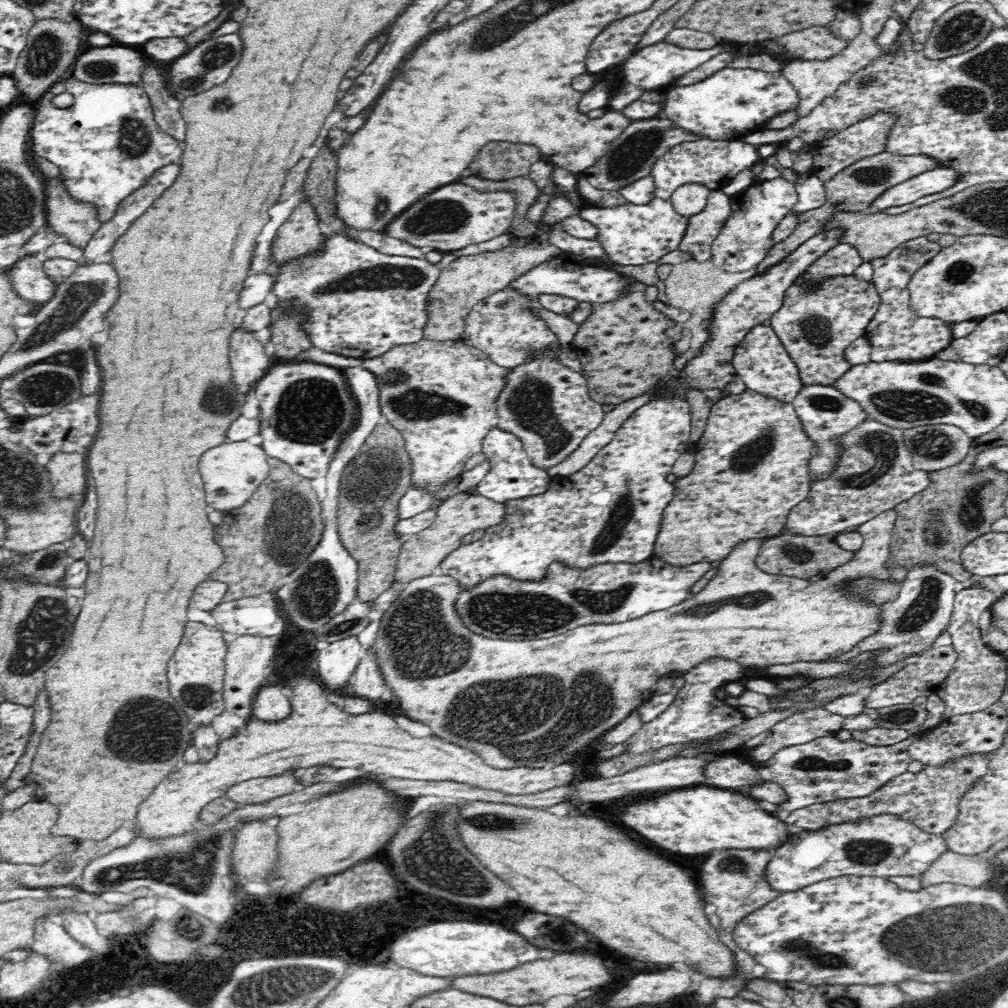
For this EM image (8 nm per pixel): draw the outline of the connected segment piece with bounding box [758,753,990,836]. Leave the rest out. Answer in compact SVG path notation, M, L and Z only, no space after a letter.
M980 753L962 757L955 763L950 763L946 768L926 768L918 774L906 772L888 781L882 788L873 792L870 796L860 798L847 798L833 800L827 803L816 803L798 808L798 810L780 810L778 805L768 800L758 801L764 810L776 814L782 822L791 828L793 834L815 831L826 828L828 825L871 819L881 814L894 814L910 823L918 829L935 835L942 836L956 822L959 813L960 799L979 781L988 774L990 764L988 759Z

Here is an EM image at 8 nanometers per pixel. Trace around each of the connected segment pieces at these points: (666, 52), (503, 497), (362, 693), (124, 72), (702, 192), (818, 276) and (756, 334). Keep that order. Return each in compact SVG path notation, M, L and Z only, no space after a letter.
M663 41L640 49L622 63L622 80L620 80L620 86L614 89L614 94L610 97L608 108L614 111L621 111L631 102L638 100L646 91L656 91L662 87L669 86L674 80L680 78L682 74L694 70L700 64L710 60L714 55L730 50L733 50L730 46L723 45L708 50L682 49Z
M496 426L485 436L481 452L486 455L486 460L490 463L488 474L476 486L476 491L483 497L505 504L511 500L538 496L549 489L553 477L547 470L532 465L524 445L516 435Z
M368 651L351 676L355 697L374 702L388 702L392 692L386 688L384 678L378 670L375 654Z
M124 46L92 47L74 62L71 76L88 84L138 84L144 64L144 54Z
M684 184L670 199L675 212L689 220L692 216L704 212L710 192L706 186L700 184Z
M838 243L810 264L795 283L803 286L805 294L814 294L823 282L834 277L850 276L862 263L860 253L852 245Z
M758 324L751 328L742 342L737 344L731 363L736 375L747 384L750 391L772 397L780 403L792 403L803 387L798 367L770 325Z

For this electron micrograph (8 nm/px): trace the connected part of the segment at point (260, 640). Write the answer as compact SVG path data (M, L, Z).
M240 636L232 646L227 648L225 675L223 680L223 700L225 710L236 715L242 721L248 722L254 718L253 701L258 692L268 684L264 670L268 668L273 657L276 655L277 644L273 644L268 637Z

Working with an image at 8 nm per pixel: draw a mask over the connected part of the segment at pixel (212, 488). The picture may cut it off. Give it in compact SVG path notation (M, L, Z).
M248 441L222 444L204 452L204 456L200 458L200 472L204 478L206 502L214 510L222 510L224 513L244 506L268 476L271 469L268 458L263 447L252 445Z

